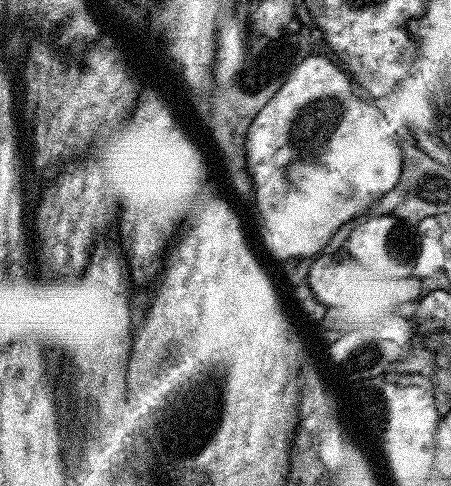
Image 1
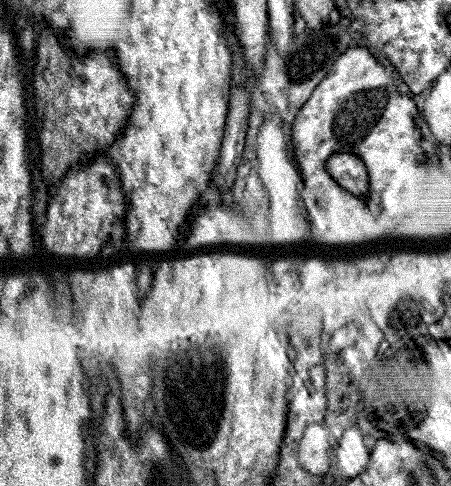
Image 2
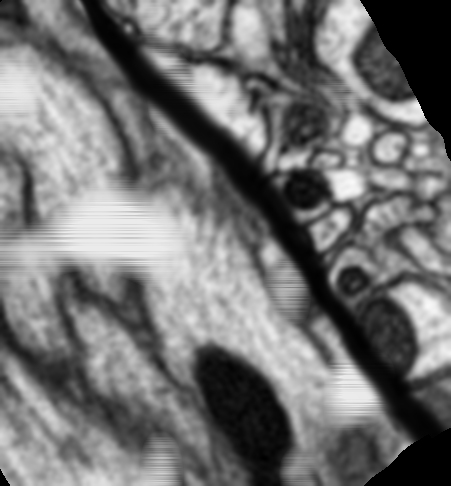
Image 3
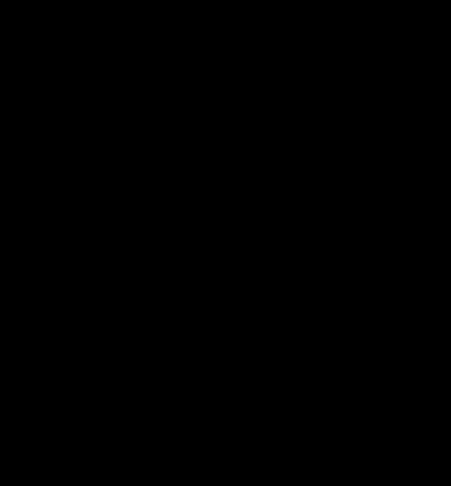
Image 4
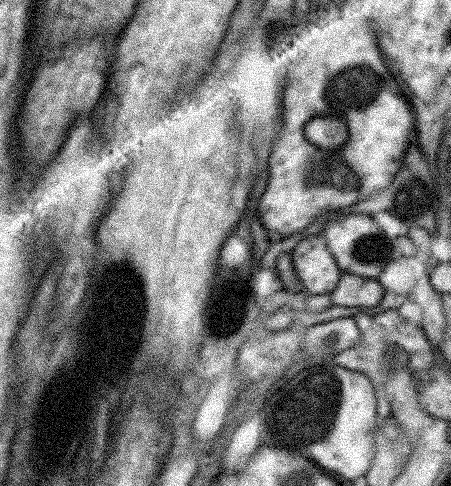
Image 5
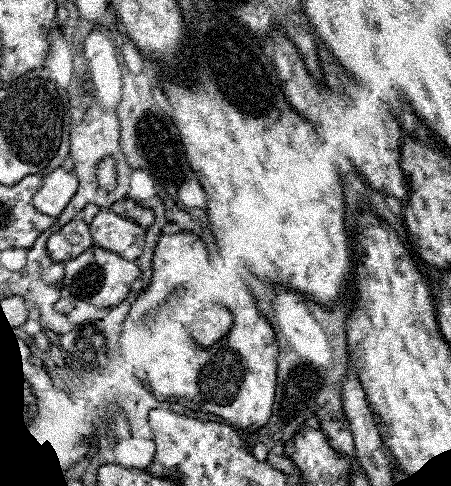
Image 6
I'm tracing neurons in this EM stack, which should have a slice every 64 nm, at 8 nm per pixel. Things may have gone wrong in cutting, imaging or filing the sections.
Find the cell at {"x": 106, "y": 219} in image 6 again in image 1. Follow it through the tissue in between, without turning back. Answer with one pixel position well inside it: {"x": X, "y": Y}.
{"x": 339, "y": 282}

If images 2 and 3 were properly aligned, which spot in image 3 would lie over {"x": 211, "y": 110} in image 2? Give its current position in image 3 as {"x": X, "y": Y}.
{"x": 103, "y": 139}

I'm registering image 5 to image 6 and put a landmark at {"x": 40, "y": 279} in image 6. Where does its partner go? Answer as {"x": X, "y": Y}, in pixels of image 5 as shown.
{"x": 404, "y": 281}

